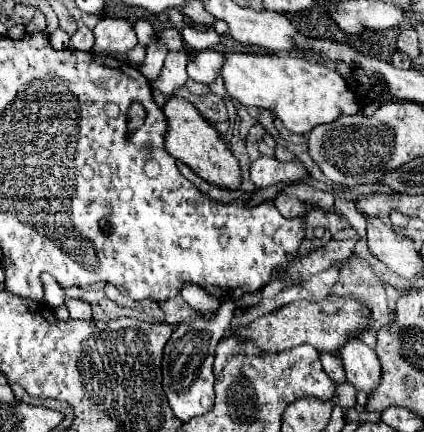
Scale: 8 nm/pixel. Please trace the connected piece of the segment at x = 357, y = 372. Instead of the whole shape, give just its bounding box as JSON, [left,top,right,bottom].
[337,338,381,394]

